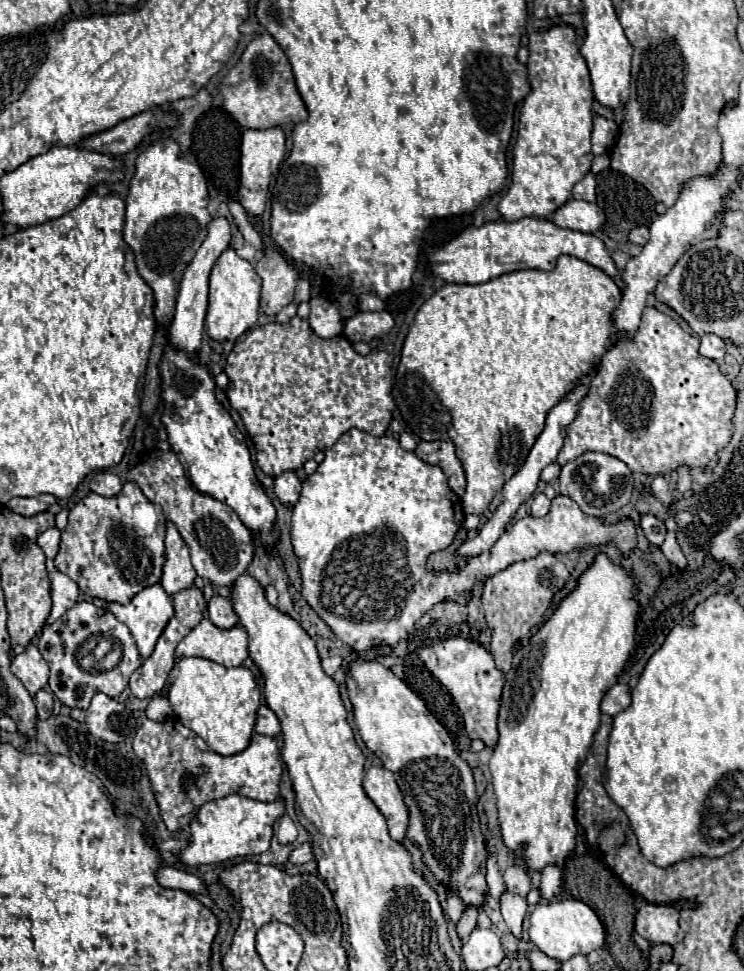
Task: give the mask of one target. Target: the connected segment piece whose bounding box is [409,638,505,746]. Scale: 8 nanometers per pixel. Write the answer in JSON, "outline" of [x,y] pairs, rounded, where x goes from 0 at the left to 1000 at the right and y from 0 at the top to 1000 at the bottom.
{"outline":[[[598,657],[585,659],[579,665],[563,667],[560,661],[550,663],[552,671],[560,671],[566,682],[579,690],[579,694],[606,713],[617,733],[622,735],[622,746],[633,762],[647,760],[655,768],[665,768],[668,754],[668,733],[673,711],[679,704],[679,694],[668,690],[663,676],[636,659],[625,657]]]}

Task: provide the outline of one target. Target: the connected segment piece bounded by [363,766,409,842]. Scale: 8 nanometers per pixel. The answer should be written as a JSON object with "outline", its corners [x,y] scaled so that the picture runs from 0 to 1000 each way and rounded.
{"outline":[[[499,789],[491,795],[488,801],[488,812],[493,820],[504,826],[504,830],[515,836],[523,849],[523,859],[528,865],[539,867],[547,857],[547,847],[550,847],[550,836],[542,826],[539,814],[523,793],[515,789]]]}

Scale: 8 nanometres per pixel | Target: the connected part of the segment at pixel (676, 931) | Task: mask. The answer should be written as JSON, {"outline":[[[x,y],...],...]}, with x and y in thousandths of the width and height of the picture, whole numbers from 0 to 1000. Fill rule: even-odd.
{"outline":[[[864,931],[853,943],[853,960],[870,966],[878,974],[883,972],[910,972],[918,968],[921,960],[910,952],[913,937],[899,931]]]}

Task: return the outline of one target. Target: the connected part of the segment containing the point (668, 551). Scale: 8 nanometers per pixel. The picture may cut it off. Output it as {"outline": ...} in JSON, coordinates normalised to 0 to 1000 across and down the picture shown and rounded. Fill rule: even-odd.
{"outline":[[[902,529],[897,536],[894,536],[894,542],[897,542],[897,552],[894,552],[894,558],[888,560],[888,568],[894,571],[894,575],[905,581],[910,581],[913,585],[923,587],[923,575],[918,573],[915,568],[915,562],[907,554],[907,544],[910,544],[910,538],[907,538],[907,529]]]}

